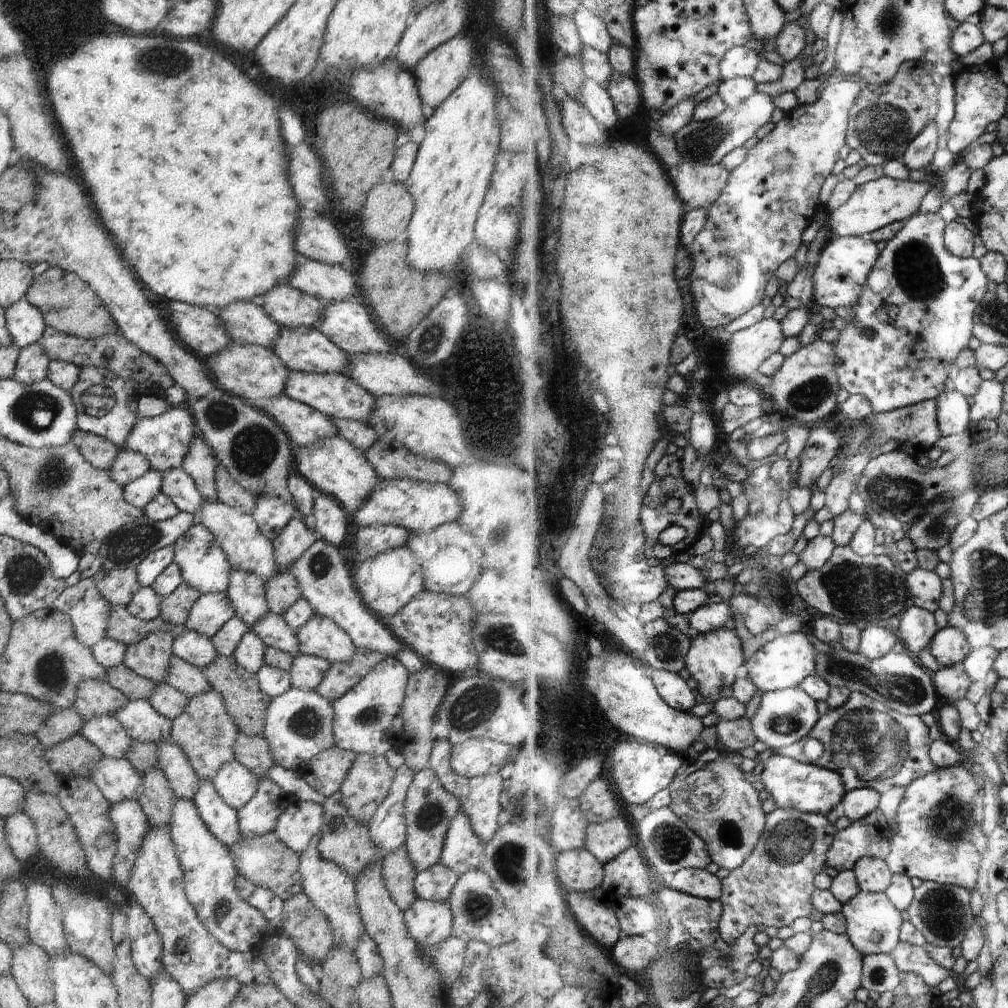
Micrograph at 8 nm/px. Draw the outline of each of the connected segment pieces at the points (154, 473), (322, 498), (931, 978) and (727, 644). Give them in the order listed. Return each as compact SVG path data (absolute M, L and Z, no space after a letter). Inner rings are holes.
M151 468L146 474L123 487L122 498L126 499L130 506L142 510L155 496L161 493L161 482L161 472Z
M321 492L313 502L313 515L316 532L320 532L327 543L338 548L348 532L348 512L333 497Z
M900 942L894 950L894 960L904 972L918 972L926 978L930 986L940 986L948 976L952 976L951 970L941 967L926 948L914 946L912 943Z
M733 628L720 629L710 634L700 634L694 640L694 646L690 650L688 656L688 668L690 673L694 676L697 682L700 682L702 690L708 690L708 694L717 700L722 698L721 690L730 688L736 684L736 674L738 670L746 664L746 656L744 656L744 646L742 640Z

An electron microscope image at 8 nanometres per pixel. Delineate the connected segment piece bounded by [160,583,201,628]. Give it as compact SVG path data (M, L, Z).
M180 584L176 590L172 591L172 594L164 597L160 607L160 617L171 622L174 626L184 627L190 609L200 595L201 592L189 584Z

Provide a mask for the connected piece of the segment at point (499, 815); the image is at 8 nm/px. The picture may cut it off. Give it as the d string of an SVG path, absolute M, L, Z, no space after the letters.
M436 739L431 750L428 768L432 769L439 778L442 786L453 794L461 802L461 810L469 817L472 830L485 844L492 840L494 833L499 829L503 821L504 799L501 794L505 791L506 783L498 772L488 775L478 775L466 778L456 774L450 764L451 745L449 742Z

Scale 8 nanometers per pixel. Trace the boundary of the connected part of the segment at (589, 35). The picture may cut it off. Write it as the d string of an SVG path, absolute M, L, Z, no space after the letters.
M584 8L574 19L579 26L579 31L582 32L581 37L585 44L608 54L610 46L616 40L613 36L610 36L610 29L606 21L593 10L588 10L588 8Z

